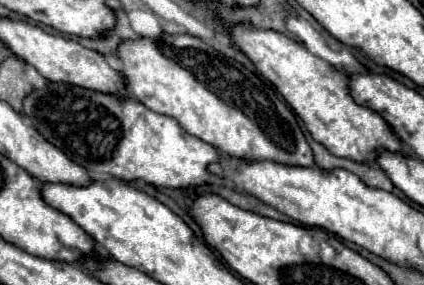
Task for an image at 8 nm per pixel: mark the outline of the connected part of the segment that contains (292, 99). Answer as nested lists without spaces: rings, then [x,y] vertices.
[[[237,26],[233,42],[247,54],[257,70],[269,78],[297,116],[305,122],[313,140],[323,144],[331,154],[365,164],[375,162],[379,152],[403,152],[403,140],[393,128],[369,106],[361,106],[349,92],[349,76],[329,62],[313,56],[305,46],[275,30],[253,30],[251,26]]]

